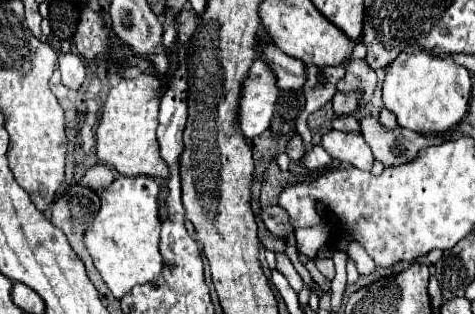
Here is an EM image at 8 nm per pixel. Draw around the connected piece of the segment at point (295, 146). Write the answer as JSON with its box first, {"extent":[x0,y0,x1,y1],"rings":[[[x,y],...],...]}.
{"extent":[287,134,305,162],"rings":[[[295,134],[289,142],[287,142],[287,154],[291,158],[291,162],[299,162],[301,156],[305,154],[305,148],[303,148],[303,138],[299,134]]]}

